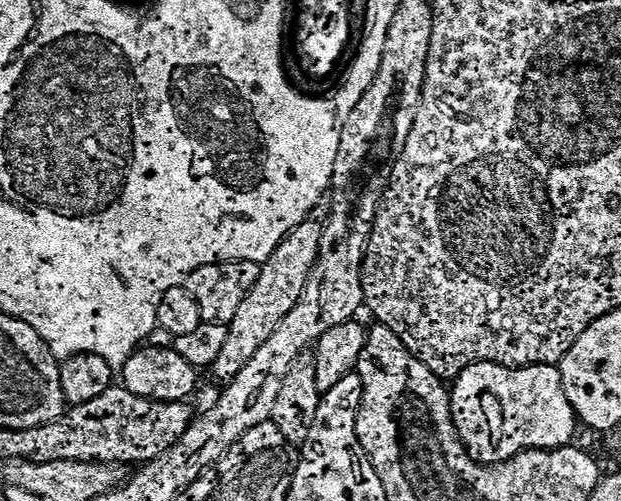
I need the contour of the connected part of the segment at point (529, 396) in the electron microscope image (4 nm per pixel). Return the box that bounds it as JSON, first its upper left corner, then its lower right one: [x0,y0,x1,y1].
[449,364,572,464]

